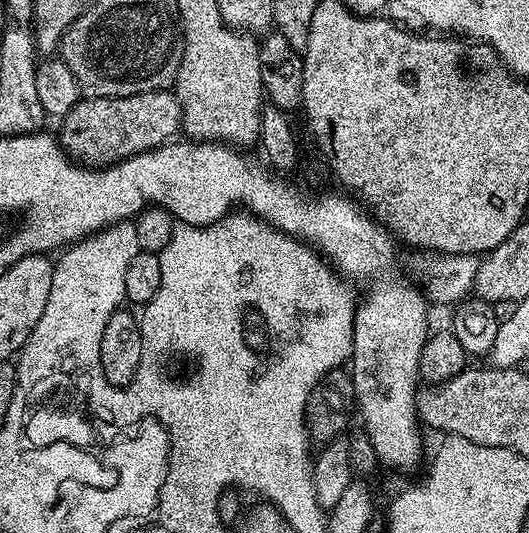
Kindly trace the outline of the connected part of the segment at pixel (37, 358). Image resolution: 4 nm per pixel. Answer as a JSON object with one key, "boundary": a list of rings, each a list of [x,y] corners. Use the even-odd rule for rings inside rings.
{"boundary":[[[134,222],[117,223],[91,236],[68,246],[58,256],[58,263],[83,263],[87,259],[87,267],[83,267],[83,279],[58,279],[53,277],[53,289],[49,289],[49,301],[45,305],[45,313],[41,313],[41,321],[33,329],[30,339],[17,357],[25,357],[27,369],[39,369],[39,363],[59,361],[59,351],[67,355],[65,347],[85,345],[95,341],[97,333],[103,333],[106,322],[115,310],[124,306],[125,273],[140,251],[137,229]]]}

